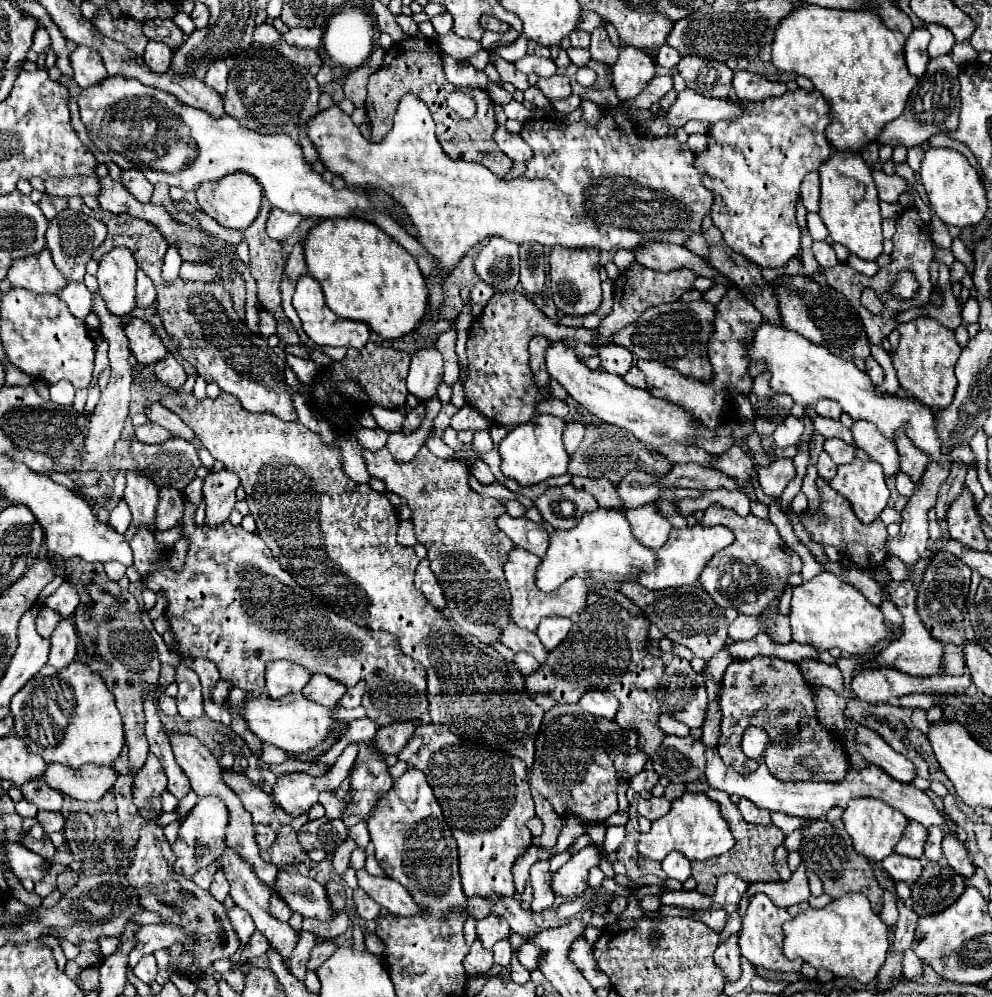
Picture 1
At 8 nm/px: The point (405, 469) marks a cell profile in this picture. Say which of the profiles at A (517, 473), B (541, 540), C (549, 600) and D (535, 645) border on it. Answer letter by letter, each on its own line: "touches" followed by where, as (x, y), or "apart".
A: apart
B: touches (504, 532)
C: touches (507, 584)
D: touches (501, 630)

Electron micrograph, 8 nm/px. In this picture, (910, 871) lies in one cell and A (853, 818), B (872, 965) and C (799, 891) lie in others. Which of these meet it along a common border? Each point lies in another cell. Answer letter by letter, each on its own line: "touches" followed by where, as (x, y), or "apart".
A: touches (886, 856)
B: apart
C: apart

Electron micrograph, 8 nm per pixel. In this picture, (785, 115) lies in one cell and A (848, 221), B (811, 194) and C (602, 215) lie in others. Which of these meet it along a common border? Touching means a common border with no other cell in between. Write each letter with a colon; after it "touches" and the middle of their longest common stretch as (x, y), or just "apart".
A: touches (825, 160)
B: touches (802, 181)
C: touches (704, 183)

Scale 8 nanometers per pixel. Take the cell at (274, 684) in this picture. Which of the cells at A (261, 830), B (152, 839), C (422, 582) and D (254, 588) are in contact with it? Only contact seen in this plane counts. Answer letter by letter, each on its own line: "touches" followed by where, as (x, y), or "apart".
A: apart
B: apart
C: apart
D: touches (284, 660)

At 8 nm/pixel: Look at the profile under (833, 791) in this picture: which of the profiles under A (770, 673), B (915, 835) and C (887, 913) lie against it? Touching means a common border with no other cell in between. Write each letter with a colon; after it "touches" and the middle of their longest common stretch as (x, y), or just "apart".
A: touches (803, 780)
B: touches (919, 822)
C: apart

